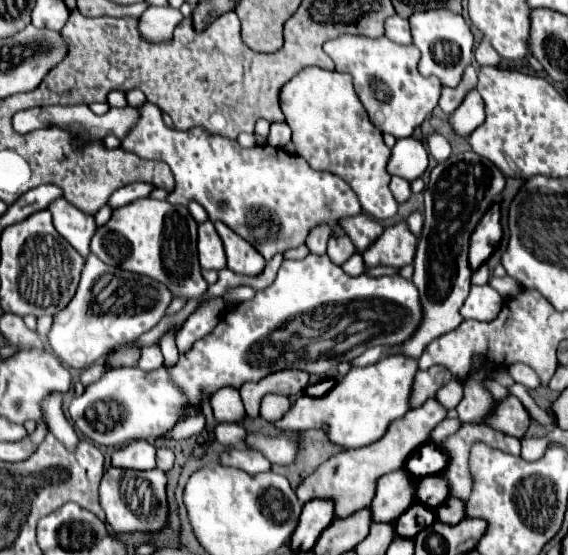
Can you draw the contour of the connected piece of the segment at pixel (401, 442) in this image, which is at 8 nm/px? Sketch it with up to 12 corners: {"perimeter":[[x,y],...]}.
{"perimeter":[[429,398],[377,442],[343,450],[297,486],[299,502],[331,500],[333,520],[363,510],[377,478],[445,418]]}

